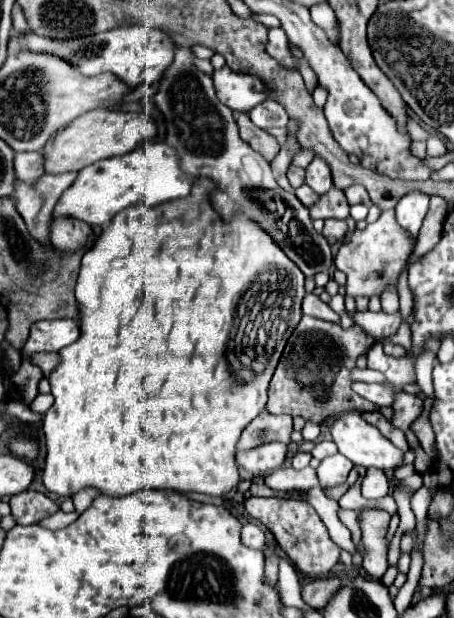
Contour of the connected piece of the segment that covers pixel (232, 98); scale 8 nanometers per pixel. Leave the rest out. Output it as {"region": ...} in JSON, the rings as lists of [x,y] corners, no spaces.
{"region":[[[227,65],[213,73],[213,85],[219,101],[235,113],[249,113],[255,105],[269,99],[269,91],[261,79],[235,73]]]}

